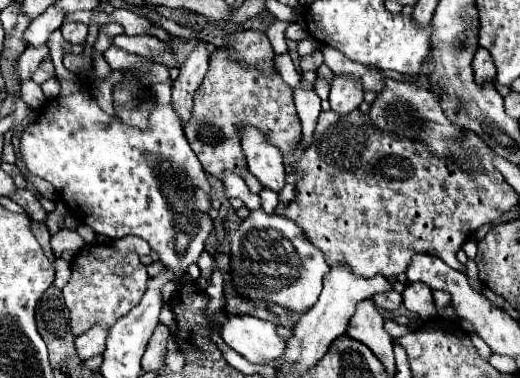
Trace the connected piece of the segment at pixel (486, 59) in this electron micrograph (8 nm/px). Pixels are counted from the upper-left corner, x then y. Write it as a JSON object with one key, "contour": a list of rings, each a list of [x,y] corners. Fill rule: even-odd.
{"contour":[[[481,46],[473,58],[473,72],[475,72],[475,82],[479,86],[483,86],[485,82],[493,82],[497,76],[497,68],[495,68],[491,54]]]}

